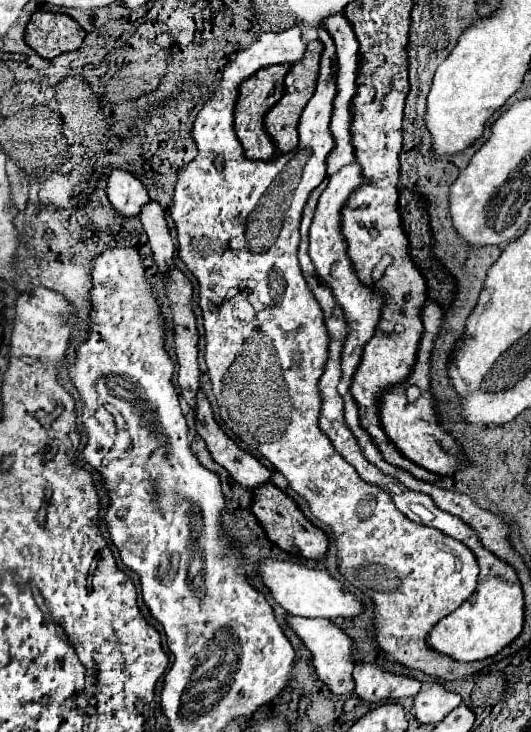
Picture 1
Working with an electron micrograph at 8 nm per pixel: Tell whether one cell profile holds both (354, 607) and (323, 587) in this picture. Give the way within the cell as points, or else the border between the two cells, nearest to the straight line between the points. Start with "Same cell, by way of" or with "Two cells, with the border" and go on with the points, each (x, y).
Same cell, by way of (336, 604)

